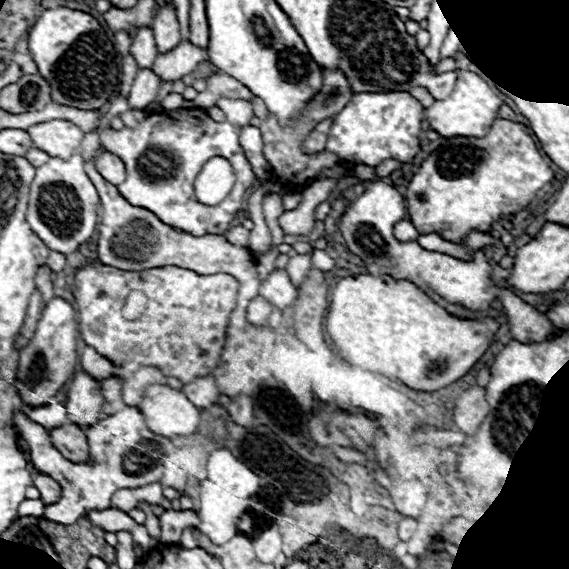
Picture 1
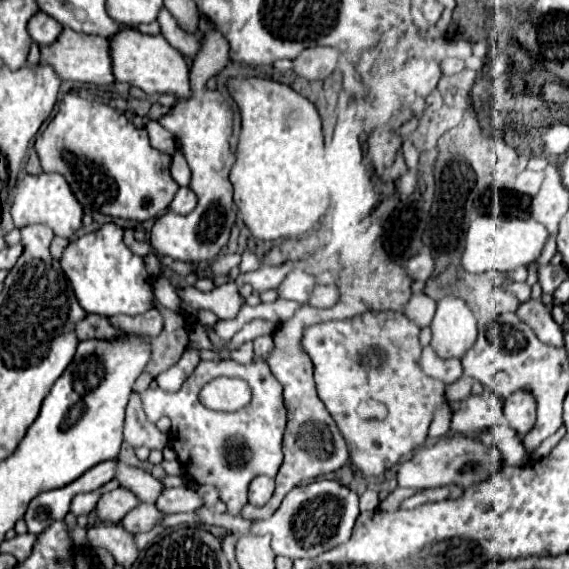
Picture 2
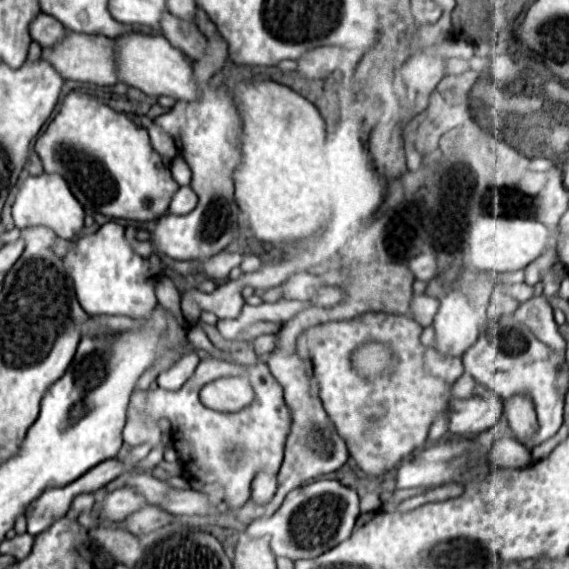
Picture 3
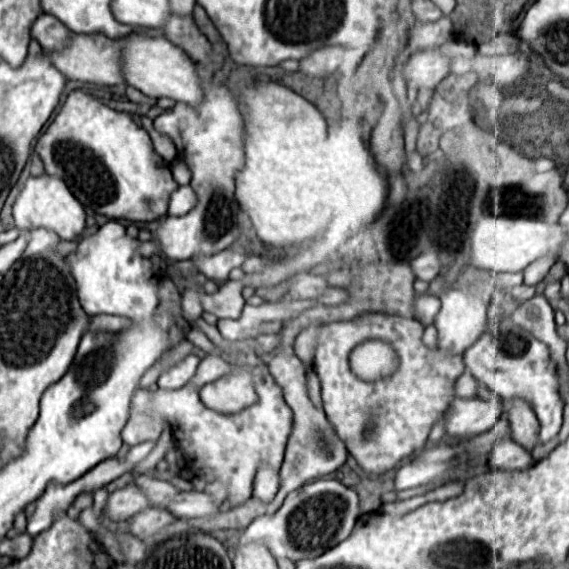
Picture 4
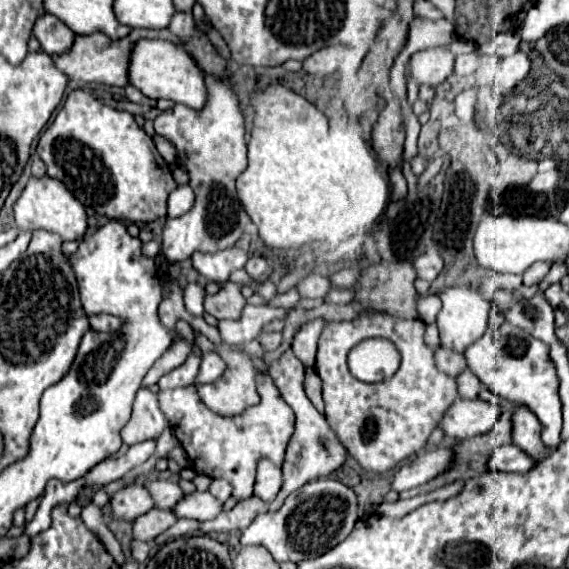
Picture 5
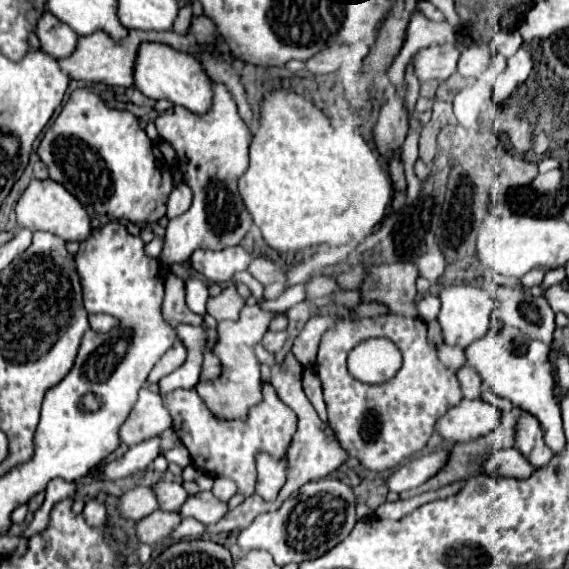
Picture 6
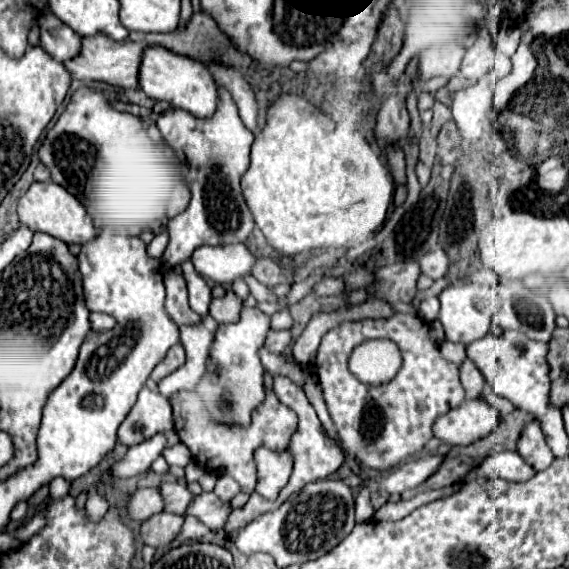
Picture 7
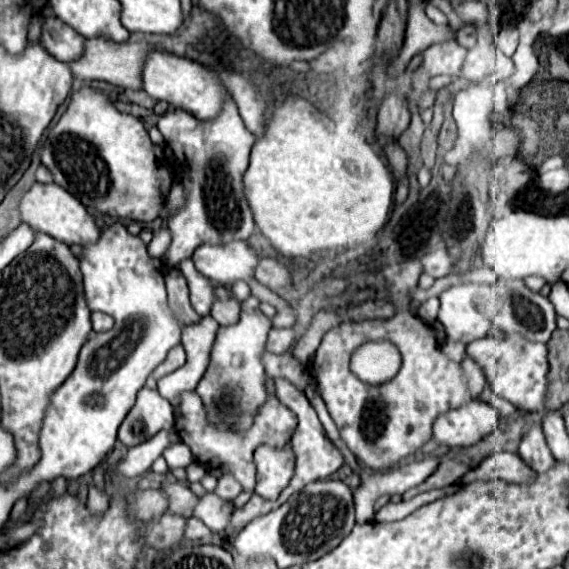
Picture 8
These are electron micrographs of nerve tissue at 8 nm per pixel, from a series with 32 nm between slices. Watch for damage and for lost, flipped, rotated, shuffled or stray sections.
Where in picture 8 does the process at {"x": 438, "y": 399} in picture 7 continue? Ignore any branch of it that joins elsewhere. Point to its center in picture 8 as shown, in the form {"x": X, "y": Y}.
{"x": 381, "y": 423}

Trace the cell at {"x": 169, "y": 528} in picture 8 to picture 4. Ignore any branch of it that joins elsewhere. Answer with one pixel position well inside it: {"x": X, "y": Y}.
{"x": 148, "y": 522}

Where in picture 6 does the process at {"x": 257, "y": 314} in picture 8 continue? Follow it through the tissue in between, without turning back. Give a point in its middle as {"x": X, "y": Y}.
{"x": 240, "y": 387}

